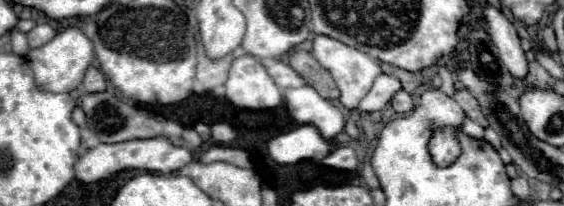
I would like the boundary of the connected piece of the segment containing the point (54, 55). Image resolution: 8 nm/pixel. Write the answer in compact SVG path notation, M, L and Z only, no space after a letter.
M65 28L51 42L31 50L27 54L29 66L35 74L35 84L47 92L71 92L75 90L85 76L85 70L93 64L95 52L93 42L79 28Z

